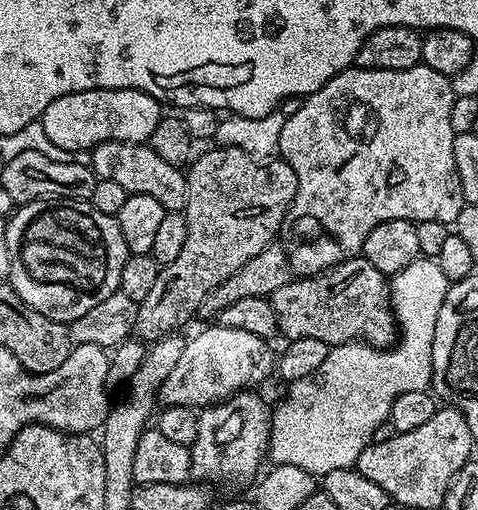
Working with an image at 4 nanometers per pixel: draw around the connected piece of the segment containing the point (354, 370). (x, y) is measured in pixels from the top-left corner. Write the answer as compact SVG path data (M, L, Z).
M420 258L404 270L400 270L389 281L390 302L400 325L400 339L393 346L375 348L365 342L335 344L328 358L320 365L316 374L300 378L289 385L286 397L272 408L270 418L271 465L296 464L322 460L323 473L357 465L360 454L374 439L376 426L390 418L392 402L408 390L427 390L431 387L434 367L432 366L432 338L436 334L436 318L440 318L440 306L444 306L446 292L452 281L440 270L437 259Z

